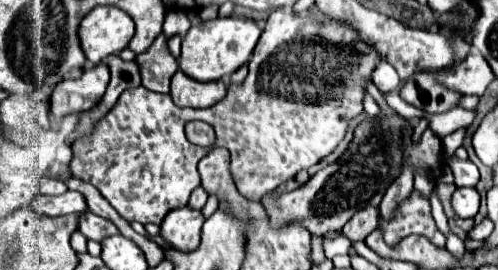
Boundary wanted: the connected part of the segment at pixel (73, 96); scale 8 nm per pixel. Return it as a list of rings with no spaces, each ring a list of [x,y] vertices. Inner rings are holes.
[[[105,63],[85,69],[79,79],[59,81],[49,97],[51,117],[59,119],[69,113],[79,113],[95,107],[95,103],[103,97],[107,83],[109,83],[109,69]]]

